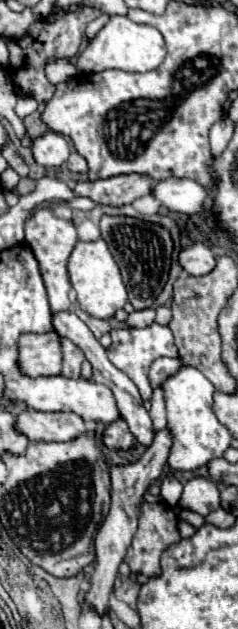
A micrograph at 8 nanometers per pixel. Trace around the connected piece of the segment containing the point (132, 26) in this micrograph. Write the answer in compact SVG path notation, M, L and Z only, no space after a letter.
M112 16L110 22L98 32L98 36L86 46L86 50L78 56L76 66L82 74L102 72L108 68L118 68L124 72L148 72L162 64L166 56L166 44L162 34L148 24L136 24L128 20L128 16Z

